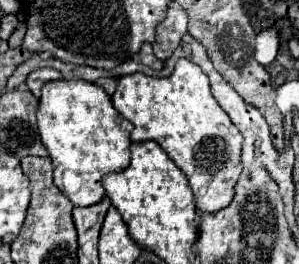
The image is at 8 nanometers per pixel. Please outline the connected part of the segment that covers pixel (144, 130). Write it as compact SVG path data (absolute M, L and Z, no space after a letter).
M178 59L168 77L148 77L144 73L122 75L112 103L116 111L134 125L132 141L156 141L182 169L200 211L212 213L228 205L232 185L240 175L242 135L212 97L208 77L198 65L188 59Z

